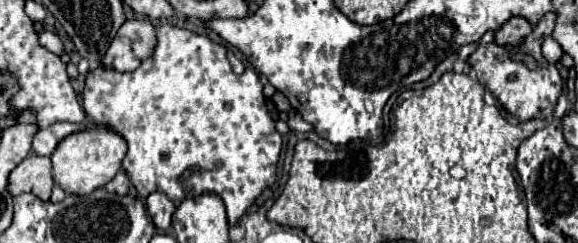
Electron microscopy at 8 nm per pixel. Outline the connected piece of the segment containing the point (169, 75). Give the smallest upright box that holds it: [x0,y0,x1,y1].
[83,24,283,226]

